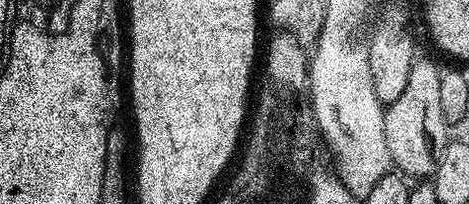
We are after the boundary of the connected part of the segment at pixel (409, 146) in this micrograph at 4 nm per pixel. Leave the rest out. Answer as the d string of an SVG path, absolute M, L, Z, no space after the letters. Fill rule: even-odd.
M415 60L410 67L408 84L400 99L389 102L384 109L384 139L388 143L388 151L393 168L399 174L410 179L426 179L434 174L438 166L438 157L448 140L448 126L444 119L444 111L440 111L440 75L442 69L430 61Z

